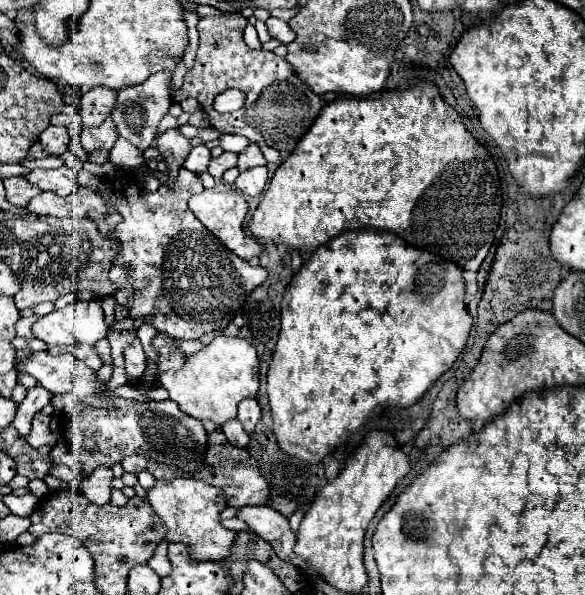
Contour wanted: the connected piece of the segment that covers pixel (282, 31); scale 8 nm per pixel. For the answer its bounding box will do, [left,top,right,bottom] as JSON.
[265,18,295,44]

